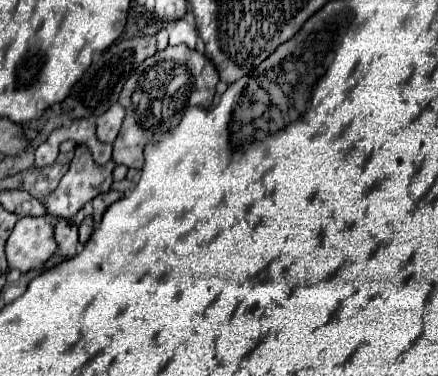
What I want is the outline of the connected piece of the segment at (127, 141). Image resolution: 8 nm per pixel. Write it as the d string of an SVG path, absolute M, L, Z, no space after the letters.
M185 44L167 46L155 56L147 58L125 82L119 96L119 104L125 106L125 122L119 130L119 136L113 142L113 160L115 164L125 164L127 168L143 166L143 148L145 144L163 130L169 130L179 124L185 108L213 104L215 86L219 82L219 72L213 62Z

